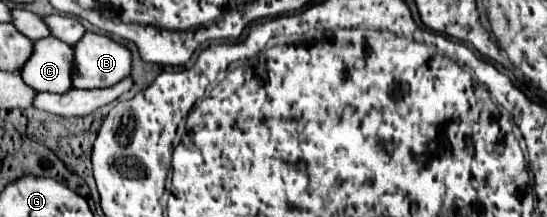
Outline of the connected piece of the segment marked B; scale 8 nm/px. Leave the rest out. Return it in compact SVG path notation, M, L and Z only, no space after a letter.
M86 32L84 38L74 46L74 88L108 88L128 78L132 72L132 54L126 46L114 42L108 36Z

